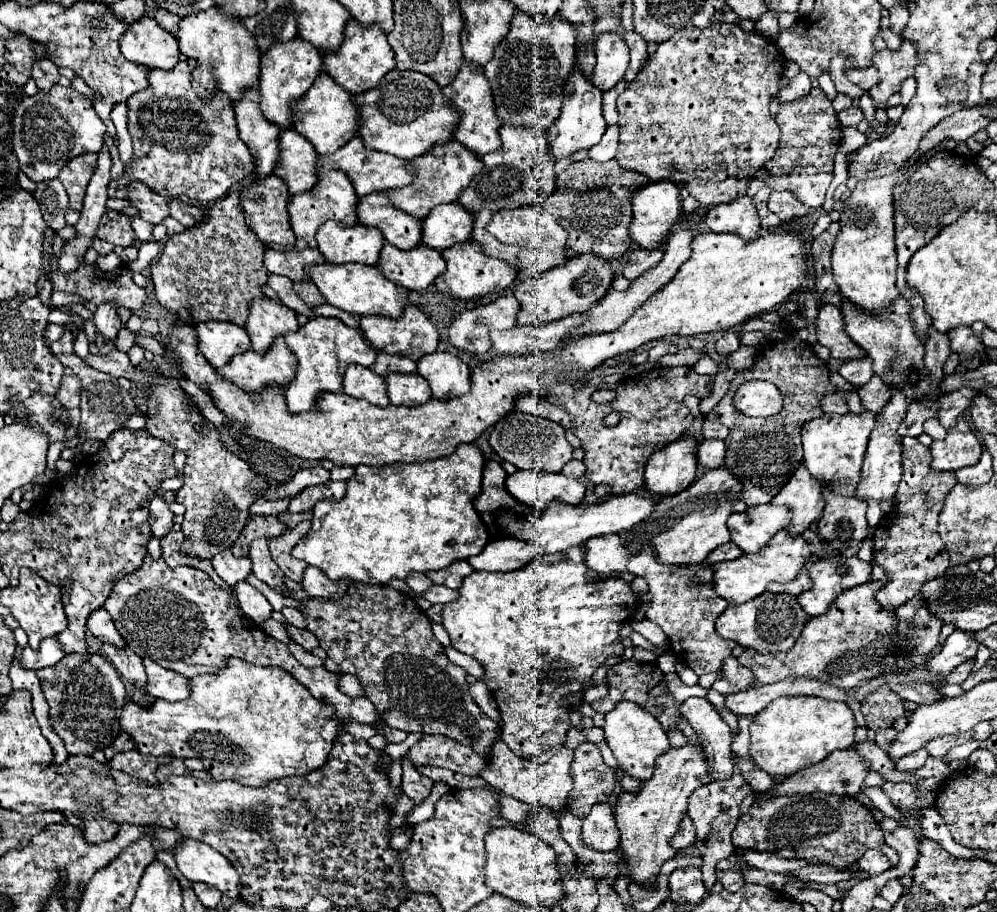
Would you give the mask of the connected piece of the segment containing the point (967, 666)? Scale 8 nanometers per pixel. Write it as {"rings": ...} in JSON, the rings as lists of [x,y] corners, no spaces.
{"rings":[[[971,658],[971,660],[963,662],[961,666],[957,666],[957,668],[955,668],[955,672],[951,674],[951,678],[947,680],[947,684],[949,684],[949,682],[953,682],[953,684],[955,684],[955,682],[957,682],[957,684],[961,684],[961,682],[969,676],[969,672],[971,672],[971,668],[973,668],[973,662],[975,662],[975,660]]]}

